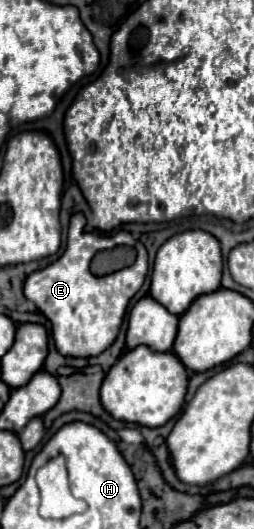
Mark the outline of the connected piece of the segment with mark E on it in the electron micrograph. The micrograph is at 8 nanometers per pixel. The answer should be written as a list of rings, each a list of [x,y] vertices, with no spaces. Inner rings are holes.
[[[77,212],[71,216],[71,222],[69,222],[65,252],[53,264],[41,270],[35,270],[27,276],[25,296],[31,302],[35,302],[35,306],[51,320],[53,338],[55,338],[57,350],[63,356],[75,356],[75,358],[99,356],[115,342],[127,304],[143,286],[147,268],[149,268],[147,250],[139,240],[135,240],[125,230],[119,230],[115,234],[113,232],[111,234],[85,232],[85,216],[83,212]],[[109,246],[117,246],[117,248],[105,250]],[[131,246],[135,246],[137,250]],[[89,262],[91,262],[91,270],[89,270]]]

